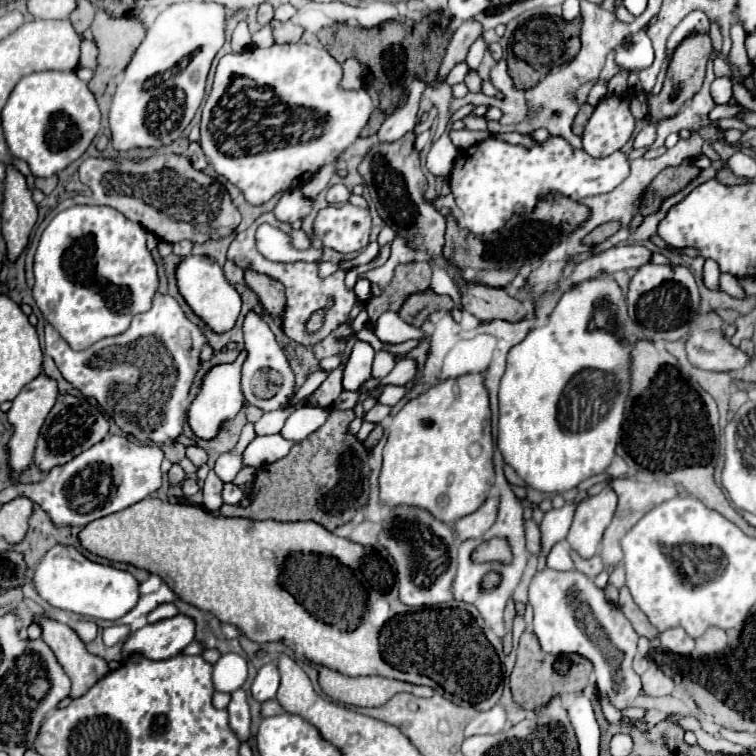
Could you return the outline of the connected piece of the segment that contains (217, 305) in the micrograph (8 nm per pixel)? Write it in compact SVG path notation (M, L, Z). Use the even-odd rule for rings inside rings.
M189 255L189 257L183 257L179 263L177 263L177 269L175 269L175 277L177 277L177 287L179 287L179 293L185 297L185 301L189 303L189 307L217 333L225 333L229 331L239 313L241 313L241 299L239 299L239 293L233 289L233 285L227 283L225 275L223 275L223 269L219 267L219 263L213 259L213 257L207 257L207 255Z

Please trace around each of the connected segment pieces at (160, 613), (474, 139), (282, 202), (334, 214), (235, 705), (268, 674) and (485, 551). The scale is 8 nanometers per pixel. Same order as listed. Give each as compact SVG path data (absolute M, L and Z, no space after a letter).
M165 603L165 605L157 607L153 613L149 613L149 615L147 615L147 621L149 621L149 623L155 623L155 621L161 621L161 619L175 617L177 613L179 613L179 611L177 611L177 607L175 607L173 603Z
M451 129L449 131L449 137L458 149L467 149L467 147L470 147L471 145L490 137L490 133L488 131Z
M291 189L281 195L277 201L273 215L283 223L295 223L297 219L305 219L313 209L313 199L305 197L301 189Z
M351 203L327 205L313 221L313 235L323 247L339 253L355 253L367 247L371 235L371 213Z
M237 689L231 693L231 703L227 707L229 711L229 727L237 735L239 741L247 741L251 733L251 715L249 715L249 705L245 699L245 691Z
M265 663L259 671L257 671L257 677L253 681L253 697L263 703L263 701L269 701L275 697L279 689L279 671L277 671L277 665L275 663Z
M491 539L491 541L485 541L477 551L475 551L475 559L477 561L493 561L493 559L499 559L499 561L505 561L509 563L511 561L511 551L509 551L509 545L505 539Z

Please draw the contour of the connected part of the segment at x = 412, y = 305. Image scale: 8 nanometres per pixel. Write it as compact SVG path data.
M427 289L421 295L411 295L405 301L403 309L399 311L399 317L413 327L421 327L433 311L451 311L451 309L453 309L451 297L435 295L431 289Z

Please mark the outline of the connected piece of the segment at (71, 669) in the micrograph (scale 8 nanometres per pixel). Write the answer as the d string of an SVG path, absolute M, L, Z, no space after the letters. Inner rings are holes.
M39 619L43 627L43 641L57 655L63 671L71 679L71 699L77 699L89 691L97 681L109 673L109 663L85 649L85 643L75 635L75 631L55 619Z

